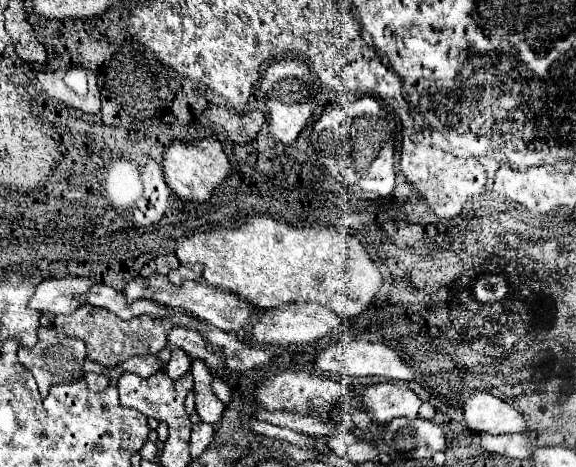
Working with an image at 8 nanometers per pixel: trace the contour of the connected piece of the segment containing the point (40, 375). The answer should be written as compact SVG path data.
M40 328L38 330L38 342L32 350L18 350L20 364L30 370L38 382L38 390L42 396L48 394L48 388L52 384L64 384L64 382L76 382L84 378L84 358L86 358L86 346L82 340L58 334L54 328Z

